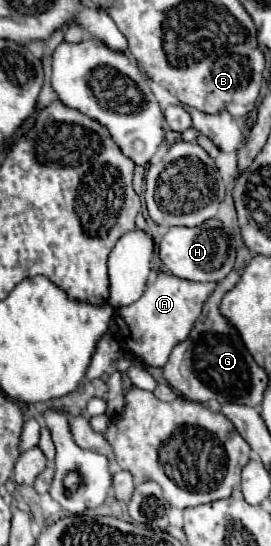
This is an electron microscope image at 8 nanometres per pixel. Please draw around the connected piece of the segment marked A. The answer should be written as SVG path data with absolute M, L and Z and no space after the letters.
M158 272L158 278L146 292L130 306L124 306L116 314L116 338L122 350L140 358L146 366L162 368L168 362L172 348L186 340L198 314L202 312L204 302L216 290L218 284L198 284L174 278L170 272Z

